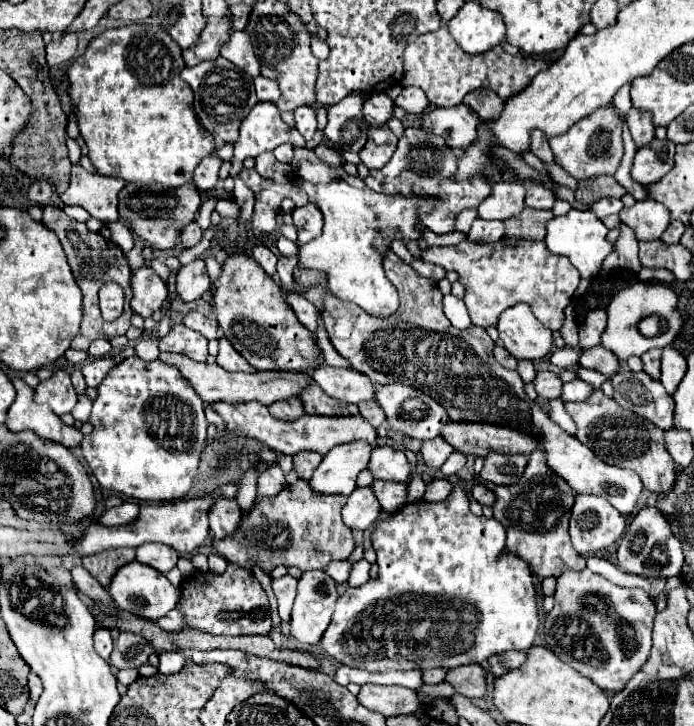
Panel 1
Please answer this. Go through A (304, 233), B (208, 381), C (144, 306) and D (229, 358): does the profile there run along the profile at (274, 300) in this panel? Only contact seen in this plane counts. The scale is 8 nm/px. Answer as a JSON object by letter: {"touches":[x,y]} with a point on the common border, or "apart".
{"A":"apart","B":{"touches":[281,370]},"C":"apart","D":{"touches":[237,351]}}

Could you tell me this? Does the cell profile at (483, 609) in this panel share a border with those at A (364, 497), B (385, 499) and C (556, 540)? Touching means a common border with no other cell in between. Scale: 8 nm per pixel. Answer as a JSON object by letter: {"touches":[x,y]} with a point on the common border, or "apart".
{"A":{"touches":[376,522]},"B":{"touches":[397,509]},"C":{"touches":[512,550]}}

